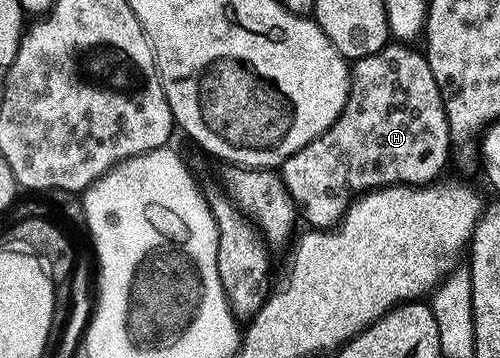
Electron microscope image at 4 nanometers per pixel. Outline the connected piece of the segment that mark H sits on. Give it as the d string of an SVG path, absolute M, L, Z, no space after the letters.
M389 44L384 46L378 52L374 52L374 56L366 56L365 58L357 58L351 63L350 73L352 75L352 83L350 84L350 92L346 100L346 108L342 108L342 112L338 116L338 120L334 120L334 124L330 124L330 128L326 132L322 132L322 136L318 136L314 140L310 140L310 144L306 144L306 148L302 148L298 152L294 152L294 156L290 156L284 165L279 167L278 173L283 178L286 188L290 192L292 202L295 204L299 217L308 221L307 225L312 228L331 228L344 217L348 211L350 203L357 196L377 189L381 186L394 186L403 184L406 186L426 186L441 177L440 174L444 170L444 165L450 162L450 143L448 141L448 121L446 120L446 112L442 104L442 96L438 92L438 84L434 80L434 72L430 72L430 64L427 57L419 49L413 48L408 44Z

